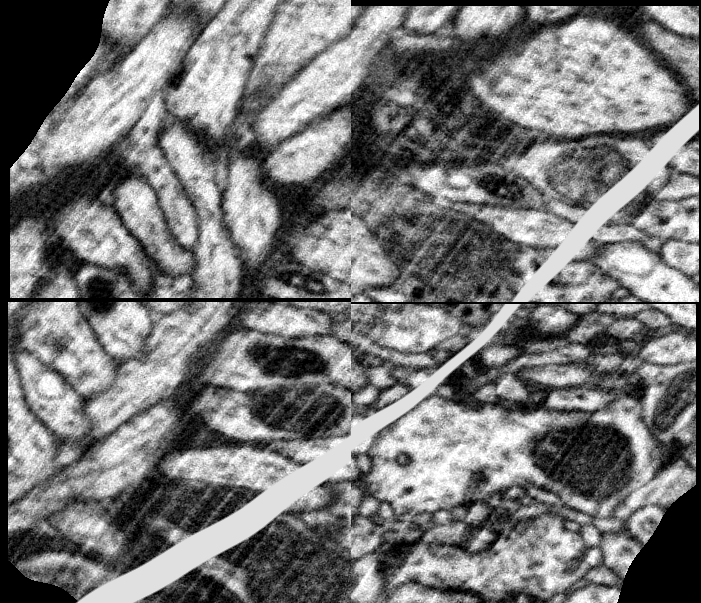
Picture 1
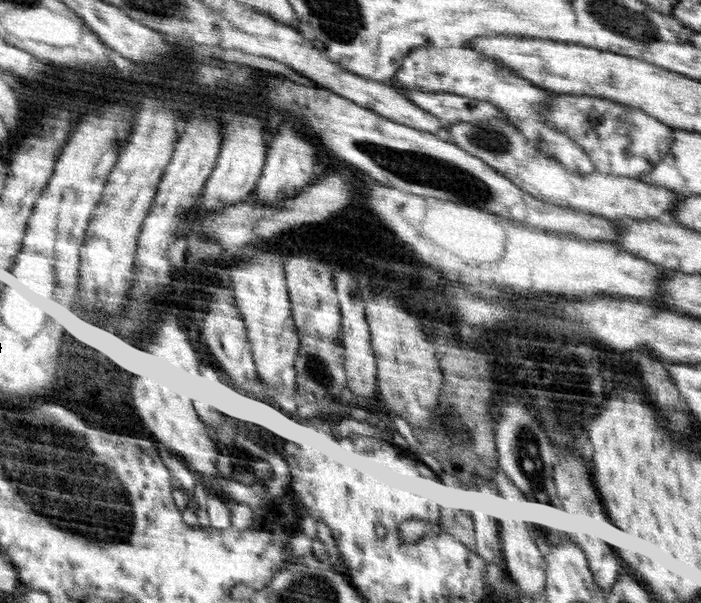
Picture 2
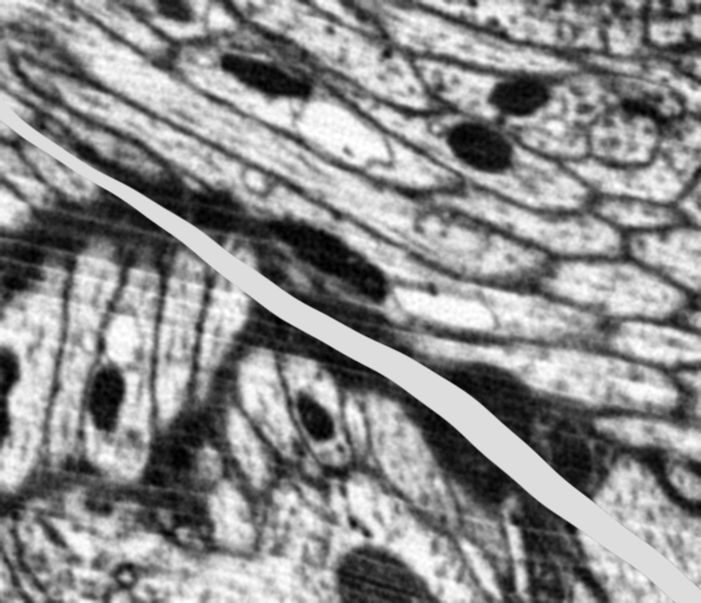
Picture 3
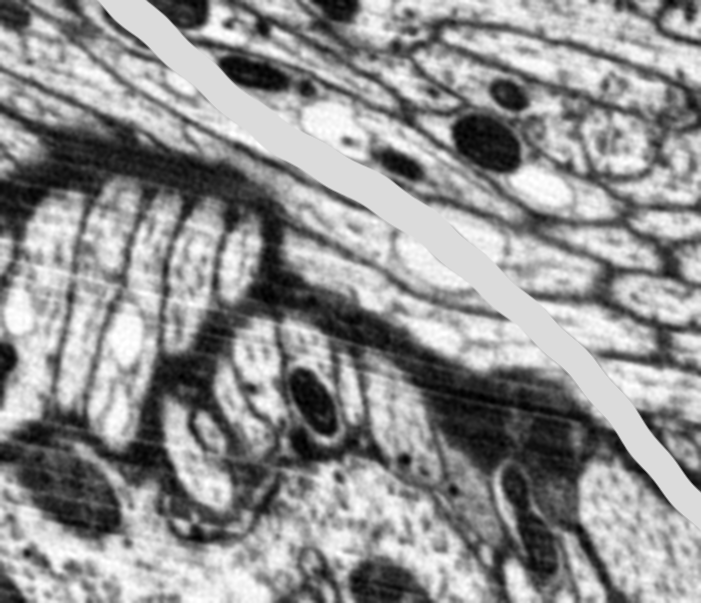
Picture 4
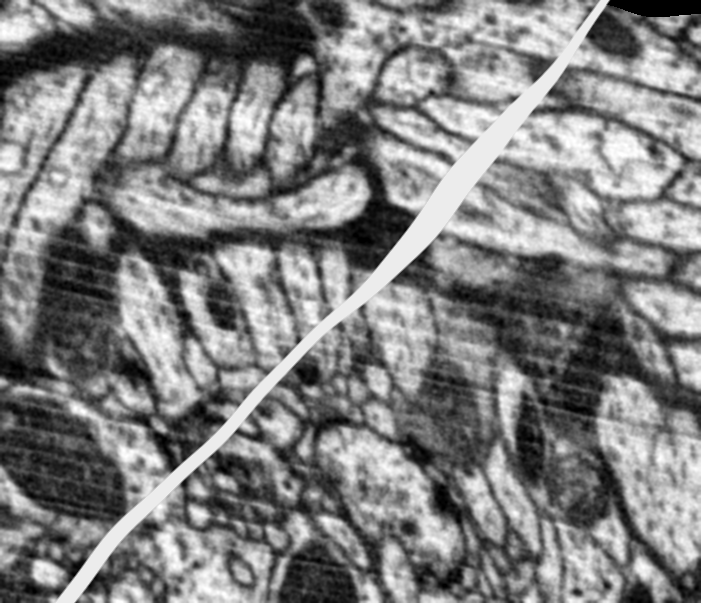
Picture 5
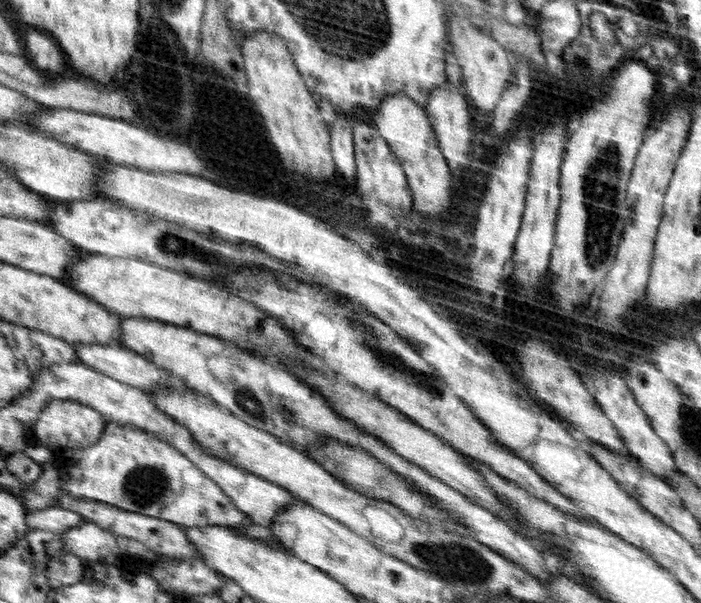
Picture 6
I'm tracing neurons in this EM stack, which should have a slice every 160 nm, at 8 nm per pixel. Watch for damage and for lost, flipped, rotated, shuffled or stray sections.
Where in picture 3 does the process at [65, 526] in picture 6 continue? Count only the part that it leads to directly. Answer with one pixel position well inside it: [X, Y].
[700, 28]

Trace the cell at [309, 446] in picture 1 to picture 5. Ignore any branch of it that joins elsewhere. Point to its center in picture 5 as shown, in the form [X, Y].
[199, 365]

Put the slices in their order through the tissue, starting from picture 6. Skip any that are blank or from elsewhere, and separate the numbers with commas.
6, 3, 4, 2, 5, 1

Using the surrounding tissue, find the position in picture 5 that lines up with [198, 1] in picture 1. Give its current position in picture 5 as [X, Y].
[541, 33]

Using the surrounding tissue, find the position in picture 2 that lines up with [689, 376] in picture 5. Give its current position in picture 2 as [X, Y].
[687, 352]

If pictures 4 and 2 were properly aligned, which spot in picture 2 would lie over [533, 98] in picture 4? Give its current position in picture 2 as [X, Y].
[531, 95]

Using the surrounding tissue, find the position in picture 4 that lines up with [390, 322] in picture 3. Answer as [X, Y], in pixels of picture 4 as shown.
[373, 342]

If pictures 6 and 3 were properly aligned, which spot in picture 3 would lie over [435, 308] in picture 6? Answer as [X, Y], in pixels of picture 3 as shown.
[259, 312]

